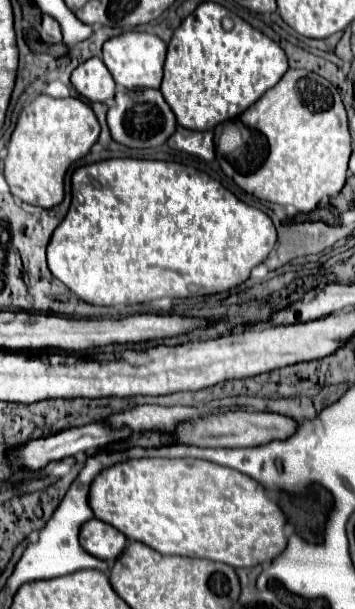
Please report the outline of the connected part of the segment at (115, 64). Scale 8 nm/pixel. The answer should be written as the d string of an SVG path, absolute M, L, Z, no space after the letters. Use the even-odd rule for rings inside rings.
M128 31L118 37L112 37L104 43L102 61L112 73L114 81L126 89L158 89L162 83L162 67L166 59L166 43L152 33Z

